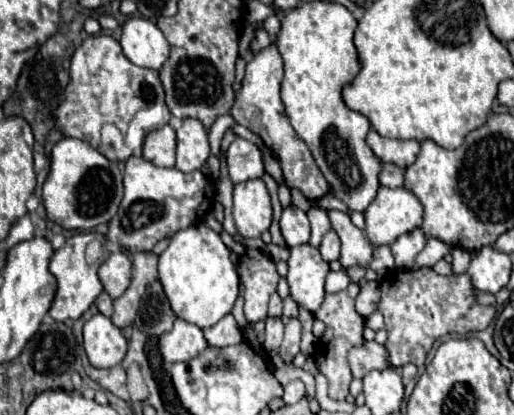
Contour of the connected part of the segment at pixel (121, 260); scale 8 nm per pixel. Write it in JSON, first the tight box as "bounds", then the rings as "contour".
{"bounds":[99,251,131,299],"contour":[[[123,251],[111,253],[103,261],[103,265],[99,267],[99,281],[113,299],[123,295],[123,291],[131,283],[131,261]]]}

